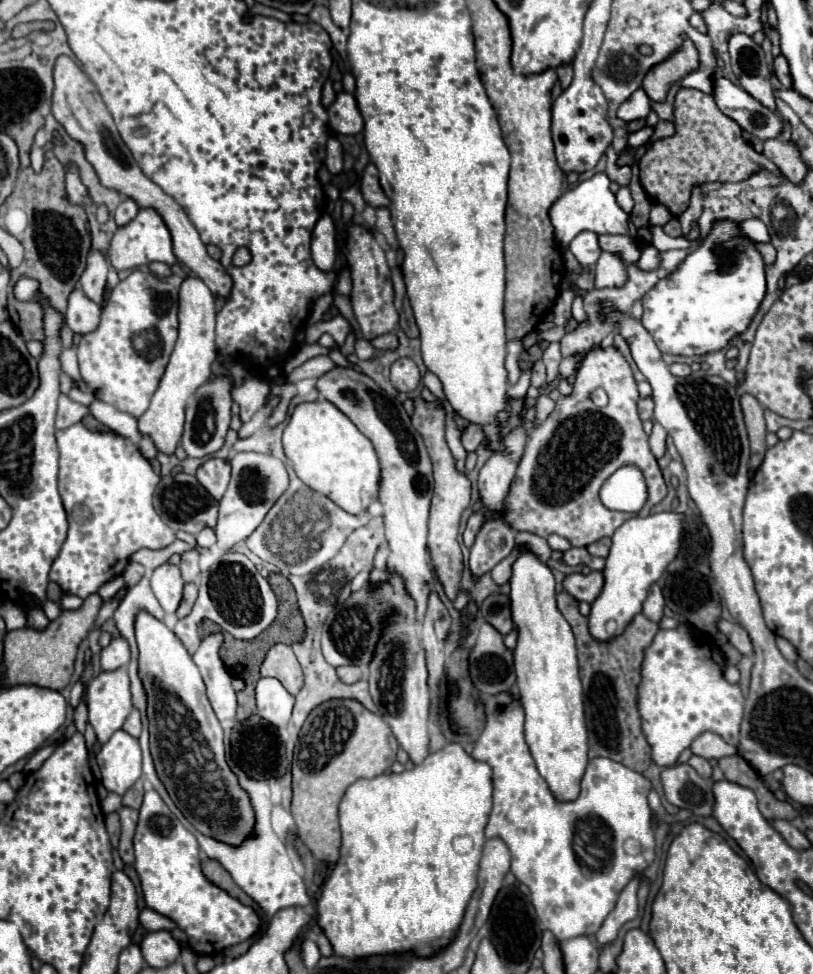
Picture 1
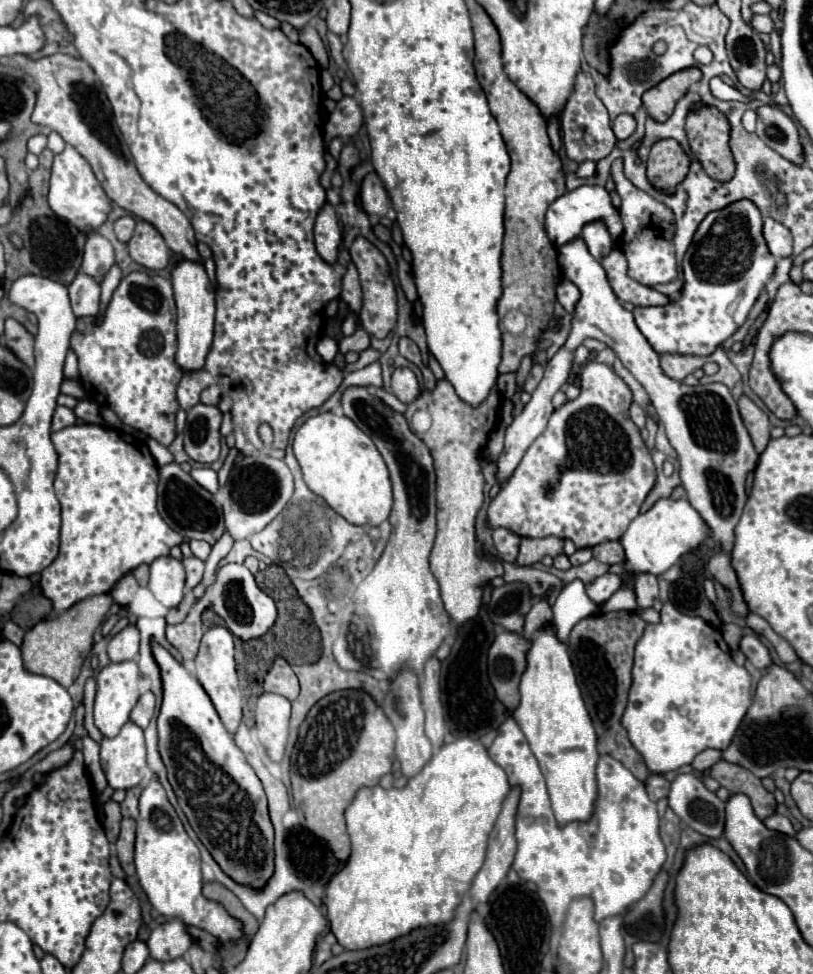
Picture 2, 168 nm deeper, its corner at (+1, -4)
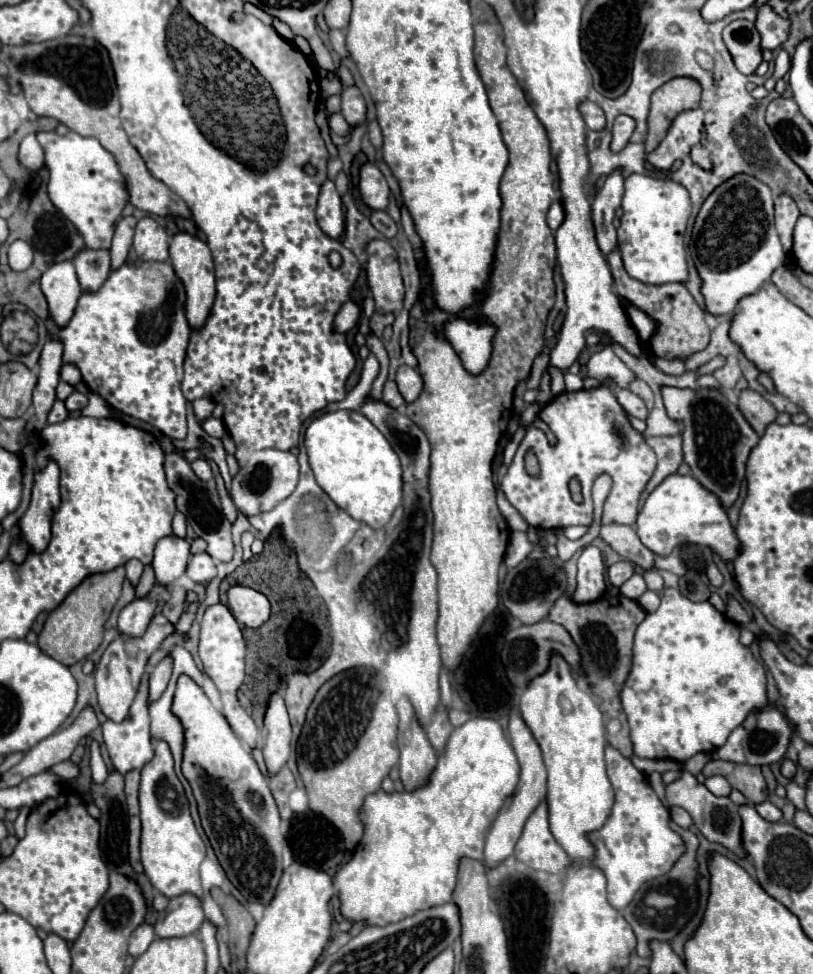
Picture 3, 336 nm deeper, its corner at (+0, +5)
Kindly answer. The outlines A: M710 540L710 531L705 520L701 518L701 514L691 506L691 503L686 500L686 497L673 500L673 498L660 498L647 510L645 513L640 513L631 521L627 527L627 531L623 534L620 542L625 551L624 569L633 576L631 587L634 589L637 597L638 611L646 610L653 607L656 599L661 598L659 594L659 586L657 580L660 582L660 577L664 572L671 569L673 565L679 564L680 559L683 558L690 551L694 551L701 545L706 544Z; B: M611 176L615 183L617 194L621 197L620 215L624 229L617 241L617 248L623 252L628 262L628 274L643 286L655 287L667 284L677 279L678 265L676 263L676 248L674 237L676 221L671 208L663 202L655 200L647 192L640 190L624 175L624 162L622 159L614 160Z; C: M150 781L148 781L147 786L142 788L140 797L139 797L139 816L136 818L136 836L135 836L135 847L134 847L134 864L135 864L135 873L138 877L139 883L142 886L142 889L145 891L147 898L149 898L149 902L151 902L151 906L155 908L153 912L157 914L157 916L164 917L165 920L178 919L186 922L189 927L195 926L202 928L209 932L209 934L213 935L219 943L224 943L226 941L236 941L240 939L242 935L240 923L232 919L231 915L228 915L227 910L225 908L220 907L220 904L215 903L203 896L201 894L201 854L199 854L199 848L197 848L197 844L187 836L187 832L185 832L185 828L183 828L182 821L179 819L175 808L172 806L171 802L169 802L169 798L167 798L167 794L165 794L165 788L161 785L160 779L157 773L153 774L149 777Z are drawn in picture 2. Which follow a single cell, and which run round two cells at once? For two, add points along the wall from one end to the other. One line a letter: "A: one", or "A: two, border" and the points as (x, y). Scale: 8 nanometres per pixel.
A: two, border (633, 576), (637, 572), (647, 571), (659, 577)
B: one
C: one

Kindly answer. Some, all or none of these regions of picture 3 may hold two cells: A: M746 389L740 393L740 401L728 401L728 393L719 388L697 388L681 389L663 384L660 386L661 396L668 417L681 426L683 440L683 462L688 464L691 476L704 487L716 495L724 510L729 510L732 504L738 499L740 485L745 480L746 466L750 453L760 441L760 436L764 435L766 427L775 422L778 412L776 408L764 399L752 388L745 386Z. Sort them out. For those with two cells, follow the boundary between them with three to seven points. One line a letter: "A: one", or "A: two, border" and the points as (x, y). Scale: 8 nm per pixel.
A: two, border (736, 401), (736, 406), (741, 414), (759, 436)

